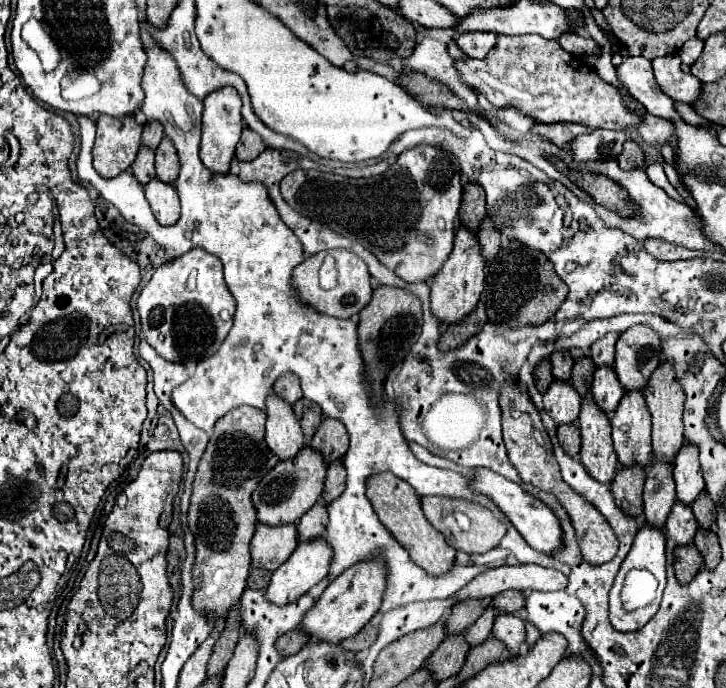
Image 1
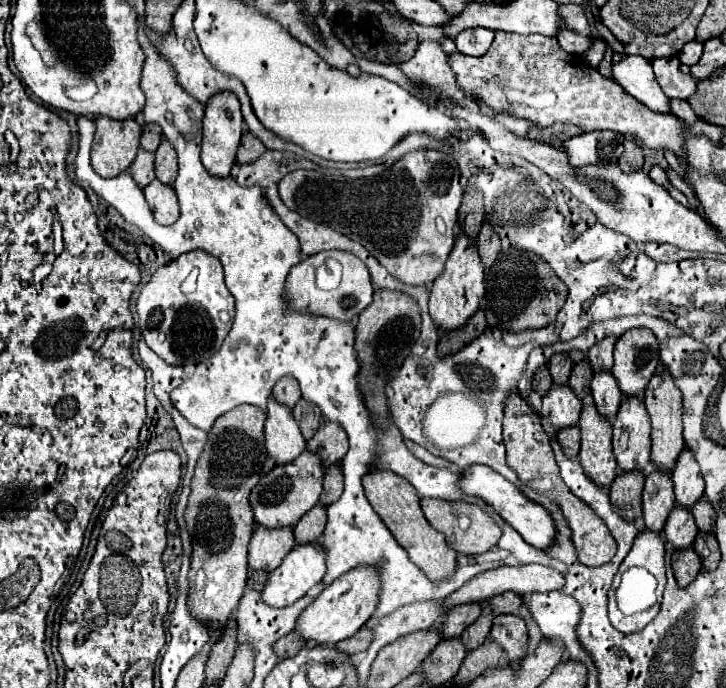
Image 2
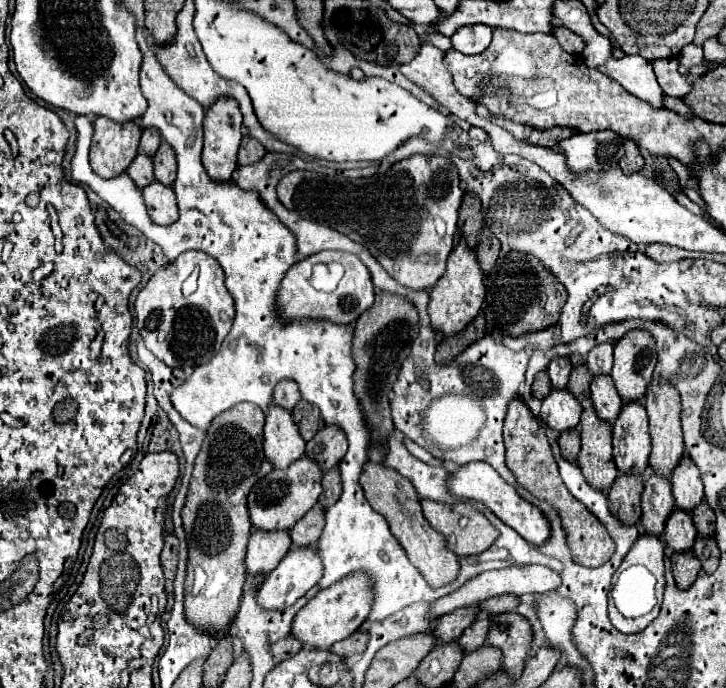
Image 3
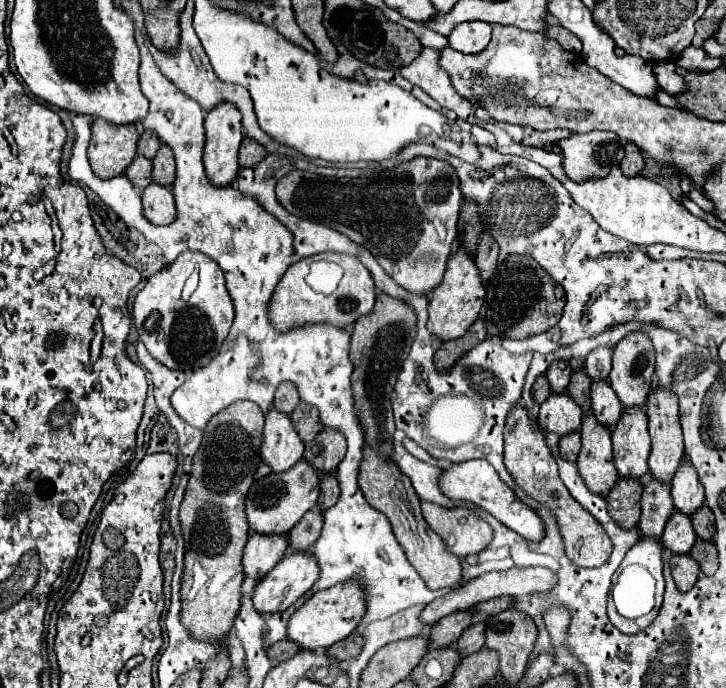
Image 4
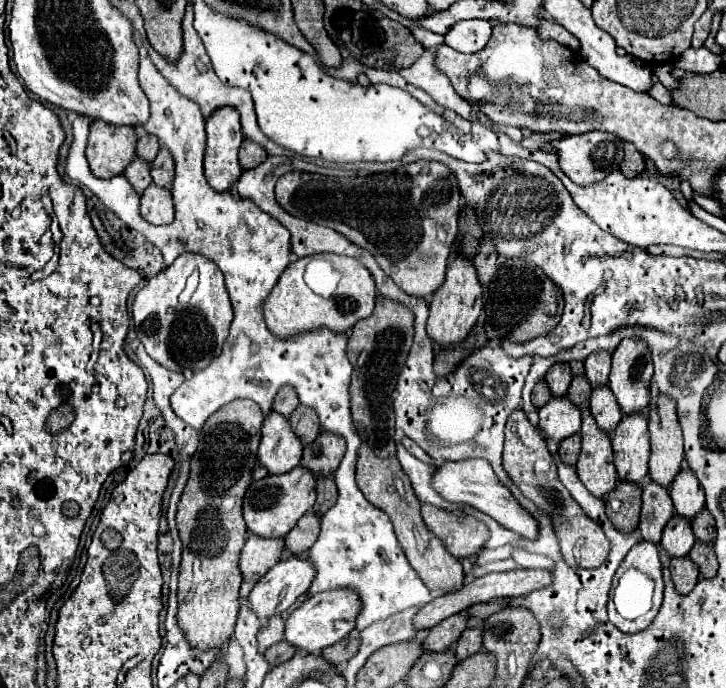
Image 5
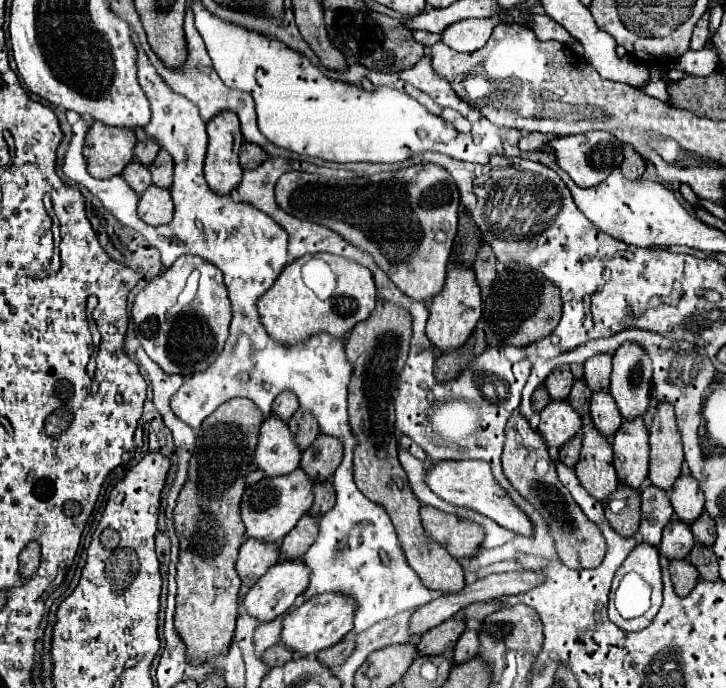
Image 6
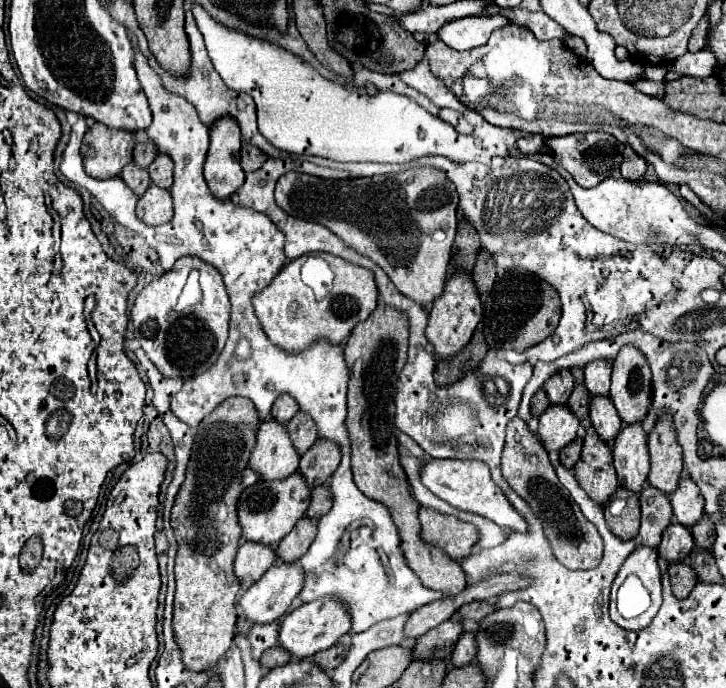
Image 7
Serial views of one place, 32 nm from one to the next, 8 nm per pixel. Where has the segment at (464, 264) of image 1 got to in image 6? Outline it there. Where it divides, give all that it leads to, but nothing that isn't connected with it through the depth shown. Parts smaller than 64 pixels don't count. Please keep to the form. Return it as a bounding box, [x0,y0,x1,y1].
[426,262,482,352]

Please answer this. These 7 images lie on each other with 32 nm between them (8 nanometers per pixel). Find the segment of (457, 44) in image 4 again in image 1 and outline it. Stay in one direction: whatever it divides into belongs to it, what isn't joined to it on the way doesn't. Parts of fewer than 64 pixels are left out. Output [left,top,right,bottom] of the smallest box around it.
[456,32,496,60]

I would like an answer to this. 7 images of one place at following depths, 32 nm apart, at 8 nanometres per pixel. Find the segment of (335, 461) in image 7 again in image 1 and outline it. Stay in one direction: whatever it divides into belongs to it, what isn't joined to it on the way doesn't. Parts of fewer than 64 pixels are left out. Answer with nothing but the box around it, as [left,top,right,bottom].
[310,418,348,464]

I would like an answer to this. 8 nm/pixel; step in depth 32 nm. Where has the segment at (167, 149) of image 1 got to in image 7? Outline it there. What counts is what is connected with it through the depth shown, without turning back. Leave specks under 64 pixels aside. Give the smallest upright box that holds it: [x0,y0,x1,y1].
[148,154,172,188]

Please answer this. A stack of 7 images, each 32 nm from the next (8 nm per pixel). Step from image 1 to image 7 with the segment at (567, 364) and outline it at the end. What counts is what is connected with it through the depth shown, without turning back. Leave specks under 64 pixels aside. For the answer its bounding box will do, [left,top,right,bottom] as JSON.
[544,370,574,404]

